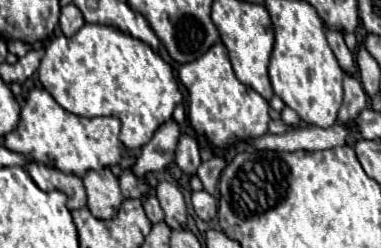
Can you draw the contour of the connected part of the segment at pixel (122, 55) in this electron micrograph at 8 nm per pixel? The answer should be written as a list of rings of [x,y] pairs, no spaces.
[[[84,24],[74,36],[56,38],[48,44],[38,68],[38,80],[50,92],[50,96],[68,112],[84,118],[114,116],[122,122],[120,140],[126,148],[142,148],[150,142],[152,134],[172,118],[174,108],[182,102],[182,92],[176,84],[172,66],[162,60],[148,44],[100,24]]]

